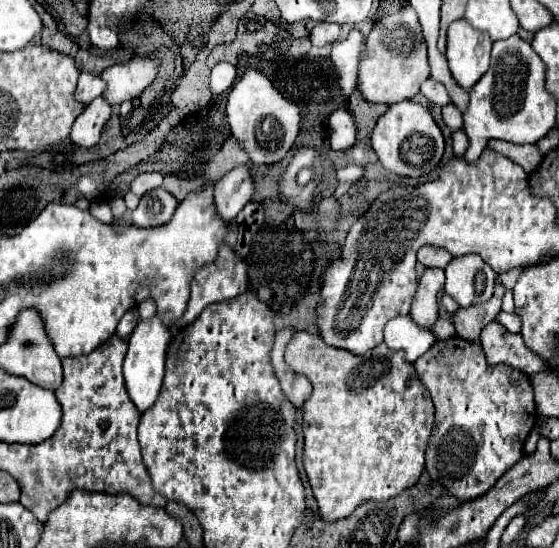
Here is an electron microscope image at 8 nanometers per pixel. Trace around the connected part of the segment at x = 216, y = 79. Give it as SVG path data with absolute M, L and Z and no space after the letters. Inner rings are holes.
M220 62L212 68L210 92L214 96L220 96L222 92L226 92L234 82L236 82L236 66L232 66L228 62Z

